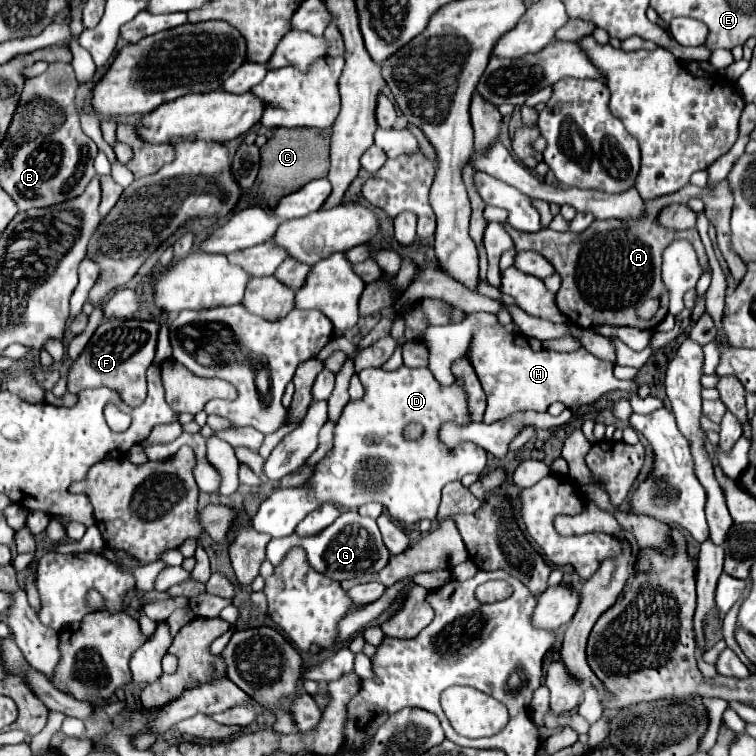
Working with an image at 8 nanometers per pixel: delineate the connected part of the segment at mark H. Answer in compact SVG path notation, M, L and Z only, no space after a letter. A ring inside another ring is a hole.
M502 325L476 329L466 355L488 397L484 423L502 421L518 411L528 411L528 409L544 413L556 401L564 403L568 409L578 409L594 403L604 393L618 391L618 389L630 395L630 405L636 413L652 413L664 407L664 403L656 397L642 399L638 395L634 381L616 379L612 373L614 365L594 357L584 347L572 353L558 353L550 349L534 351L528 343L528 337L522 337L522 333L506 331Z

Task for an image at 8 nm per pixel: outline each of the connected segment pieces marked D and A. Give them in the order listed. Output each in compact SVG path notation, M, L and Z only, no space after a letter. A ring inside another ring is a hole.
M400 367L396 371L382 371L382 369L364 369L358 373L360 381L366 389L366 395L362 401L350 401L334 431L334 449L314 467L314 473L310 477L310 493L306 493L304 487L296 489L282 489L274 491L262 505L258 507L258 513L252 519L252 527L258 533L268 533L272 537L286 537L292 535L296 525L318 505L322 503L334 503L346 509L358 509L364 503L378 501L382 503L394 521L400 523L416 523L422 519L436 519L442 487L452 481L460 481L468 473L482 473L486 467L486 451L478 449L478 445L462 443L456 449L446 449L438 441L438 427L444 421L458 421L466 423L470 421L468 409L466 409L466 393L456 383L450 387L442 387L430 373L430 369L410 369ZM410 423L420 423L424 427L422 437L408 439L404 437L404 429Z
M728 179L720 181L718 185L702 187L686 185L686 189L680 189L678 193L672 193L670 197L660 197L658 201L646 201L648 215L646 221L594 221L586 231L582 233L556 233L552 229L542 229L538 233L522 233L510 227L508 223L502 223L504 229L510 233L516 249L520 251L538 251L542 253L556 269L556 273L562 277L562 287L556 293L556 305L562 315L568 317L568 321L576 327L588 329L592 325L628 325L636 329L654 329L668 311L666 291L662 289L662 277L660 277L660 263L662 263L662 251L674 241L674 239L688 239L694 249L698 251L698 259L702 263L702 269L708 271L708 257L704 253L704 245L700 241L698 233L684 233L660 227L658 217L664 207L672 203L688 203L692 197L700 195L706 203L706 215L716 225L718 233L718 247L722 251L722 257L726 259L736 283L738 277L742 277L742 265L744 261L734 257L734 253L726 253L726 245L730 245L730 211L734 205L734 195L728 185ZM646 299L660 299L660 311L652 319L638 317L638 307Z

